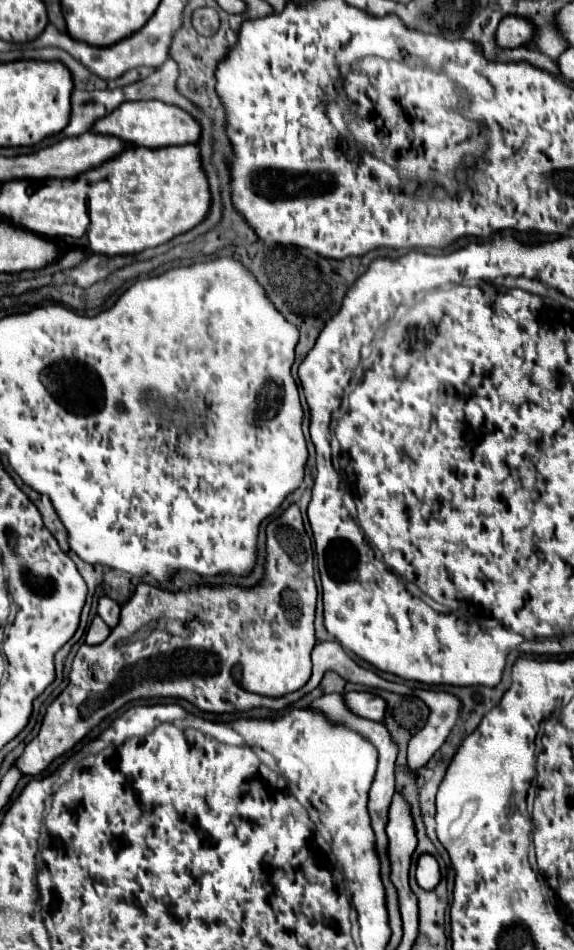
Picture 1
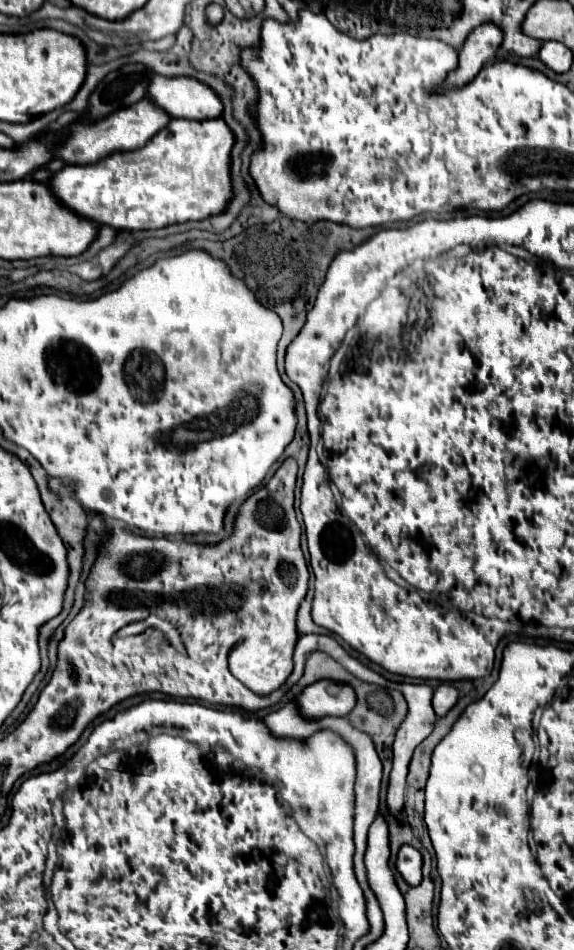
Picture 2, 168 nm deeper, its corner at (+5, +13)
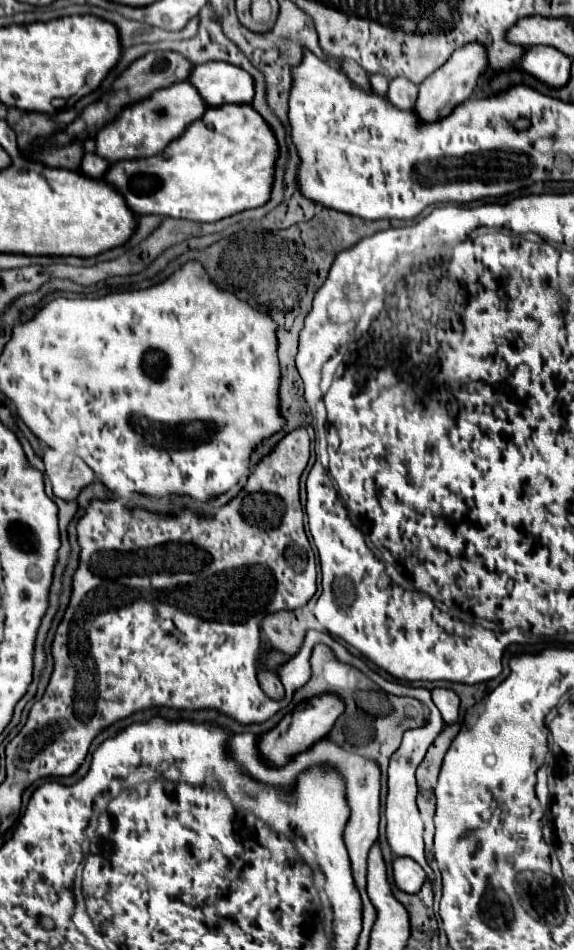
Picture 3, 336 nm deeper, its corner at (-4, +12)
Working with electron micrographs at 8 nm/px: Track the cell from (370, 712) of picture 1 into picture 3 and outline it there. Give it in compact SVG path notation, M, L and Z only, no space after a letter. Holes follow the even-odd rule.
M325 692L325 694L319 694L311 700L305 700L305 702L297 704L289 714L283 716L283 720L273 730L269 730L267 734L261 736L259 750L261 750L263 758L273 766L287 764L289 758L293 758L295 754L303 752L303 750L307 750L309 746L313 746L317 740L325 738L331 732L331 728L335 726L335 720L345 710L343 704L345 704L343 698L333 694L333 692Z

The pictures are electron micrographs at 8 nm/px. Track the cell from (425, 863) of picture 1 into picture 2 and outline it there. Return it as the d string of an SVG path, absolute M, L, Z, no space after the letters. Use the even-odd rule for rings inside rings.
M402 845L396 855L396 871L408 885L418 885L422 881L422 855L414 847Z

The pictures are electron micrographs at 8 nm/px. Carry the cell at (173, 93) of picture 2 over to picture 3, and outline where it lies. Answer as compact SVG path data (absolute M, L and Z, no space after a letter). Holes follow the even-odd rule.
M223 62L195 66L187 82L199 92L209 108L223 104L249 104L253 100L253 80L241 68Z

